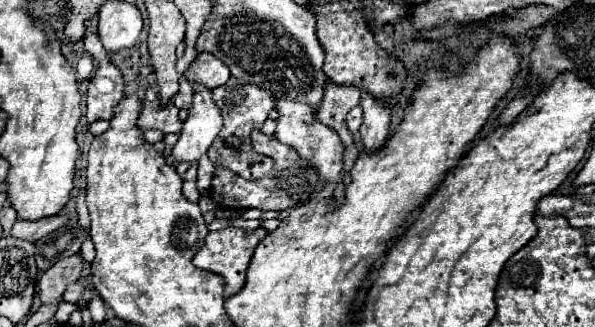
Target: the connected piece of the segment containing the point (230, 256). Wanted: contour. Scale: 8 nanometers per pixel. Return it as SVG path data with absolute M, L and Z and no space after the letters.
M225 227L221 231L209 233L205 239L203 249L193 257L193 265L211 273L217 273L225 279L225 297L235 295L241 287L243 287L243 279L245 279L245 271L247 271L250 259L257 247L257 243L261 239L265 239L267 231L263 227L255 229L255 231L243 231L237 227Z

